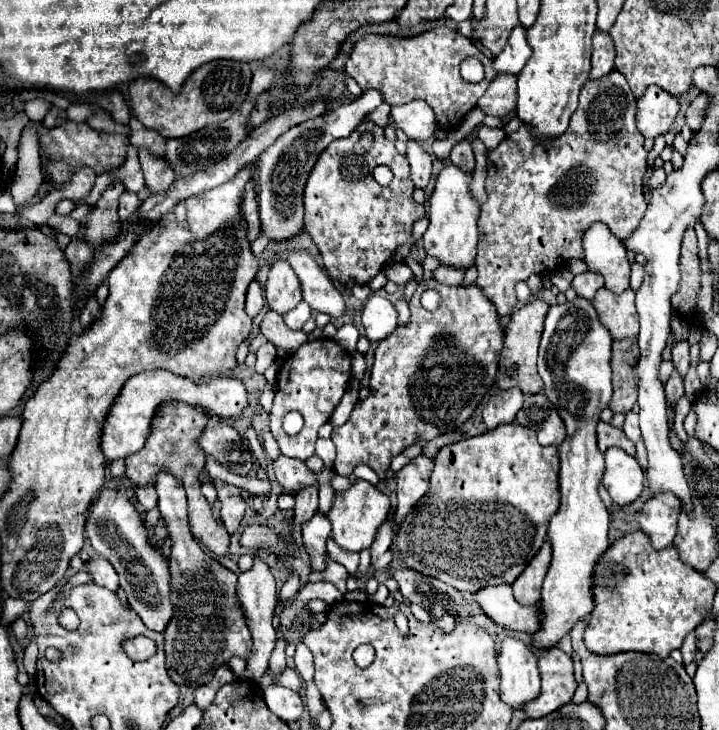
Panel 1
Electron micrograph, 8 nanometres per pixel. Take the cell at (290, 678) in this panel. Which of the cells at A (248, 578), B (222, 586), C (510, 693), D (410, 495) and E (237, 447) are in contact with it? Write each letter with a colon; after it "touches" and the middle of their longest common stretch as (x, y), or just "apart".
A: touches (262, 674)
B: apart
C: apart
D: apart
E: apart

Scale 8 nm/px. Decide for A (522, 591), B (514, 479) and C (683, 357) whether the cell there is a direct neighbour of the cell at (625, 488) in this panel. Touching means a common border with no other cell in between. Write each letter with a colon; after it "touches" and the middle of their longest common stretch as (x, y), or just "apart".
A: apart
B: apart
C: apart

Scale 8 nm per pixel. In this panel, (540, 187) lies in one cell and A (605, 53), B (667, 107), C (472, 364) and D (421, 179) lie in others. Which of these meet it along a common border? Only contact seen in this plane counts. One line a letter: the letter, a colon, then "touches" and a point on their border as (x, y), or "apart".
A: touches (601, 76)
B: touches (635, 120)
C: touches (488, 299)
D: apart

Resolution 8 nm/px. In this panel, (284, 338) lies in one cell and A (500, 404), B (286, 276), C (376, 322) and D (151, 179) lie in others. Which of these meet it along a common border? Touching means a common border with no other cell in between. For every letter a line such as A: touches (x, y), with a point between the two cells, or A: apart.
A: apart
B: touches (277, 312)
C: apart
D: apart

